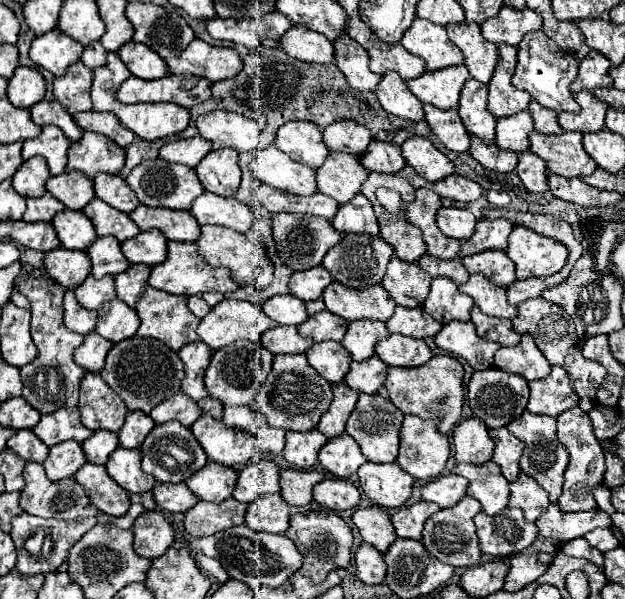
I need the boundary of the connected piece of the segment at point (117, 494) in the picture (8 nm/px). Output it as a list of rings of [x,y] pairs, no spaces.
[[[87,462],[79,472],[75,474],[75,480],[85,486],[87,496],[91,498],[91,504],[97,506],[101,512],[111,516],[123,516],[127,514],[131,502],[129,492],[121,488],[109,474],[105,466],[95,466]]]

